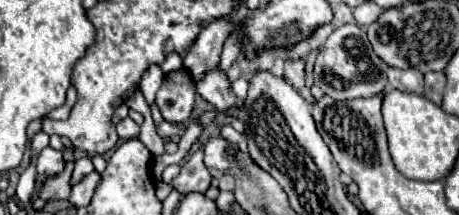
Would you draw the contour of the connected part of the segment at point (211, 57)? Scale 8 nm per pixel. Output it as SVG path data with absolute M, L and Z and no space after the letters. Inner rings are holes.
M218 19L208 27L204 27L198 39L194 41L194 45L188 49L184 57L184 67L196 83L202 81L208 71L218 69L222 45L230 29L232 29L232 23L228 19Z

